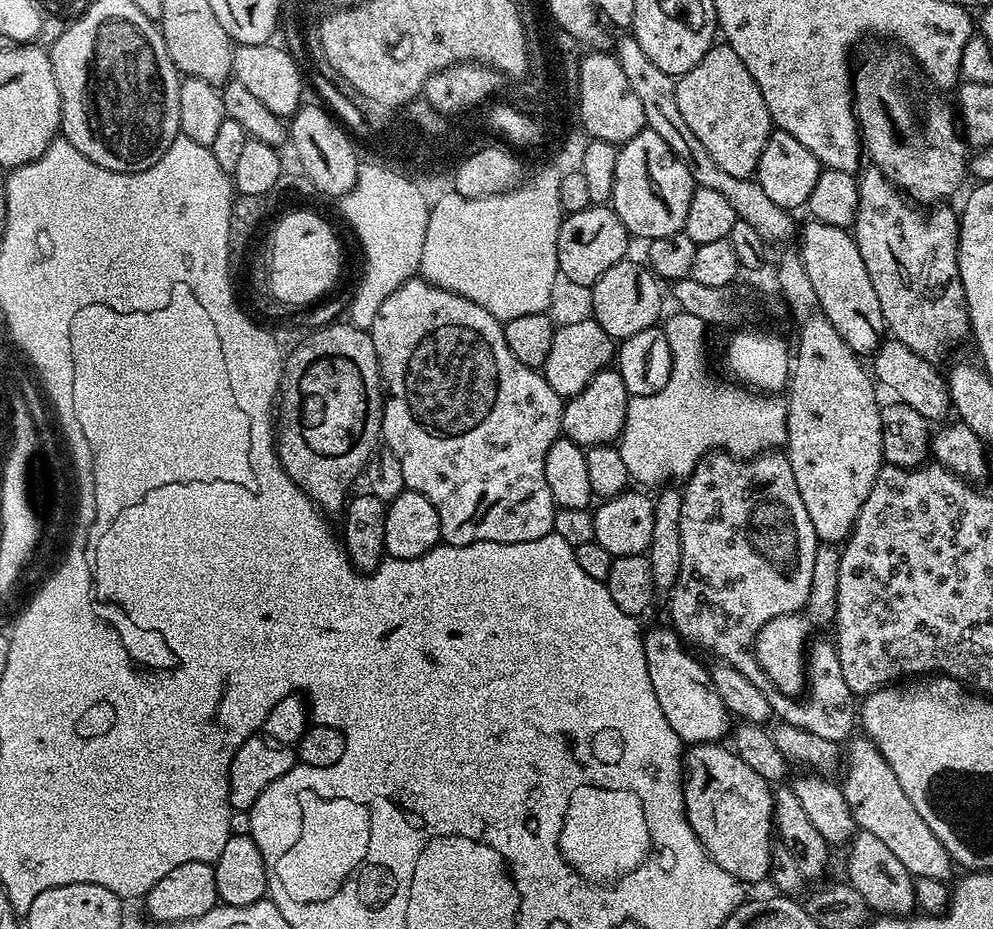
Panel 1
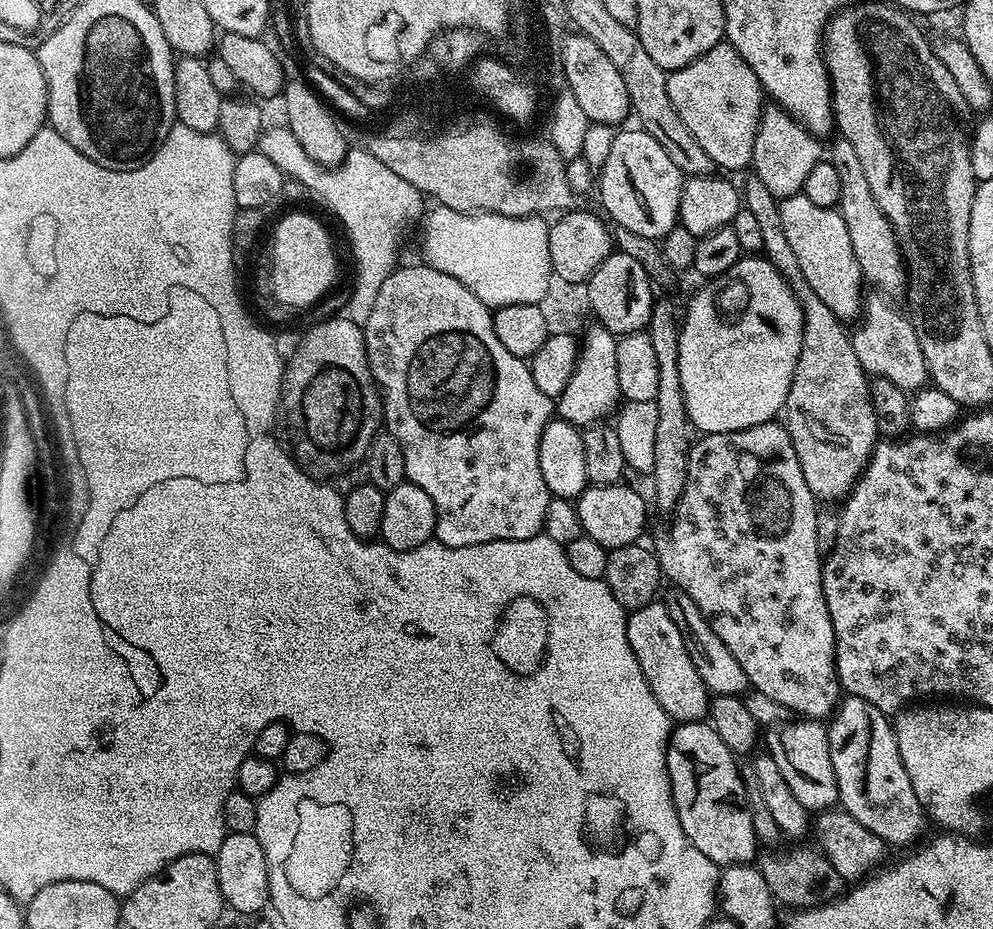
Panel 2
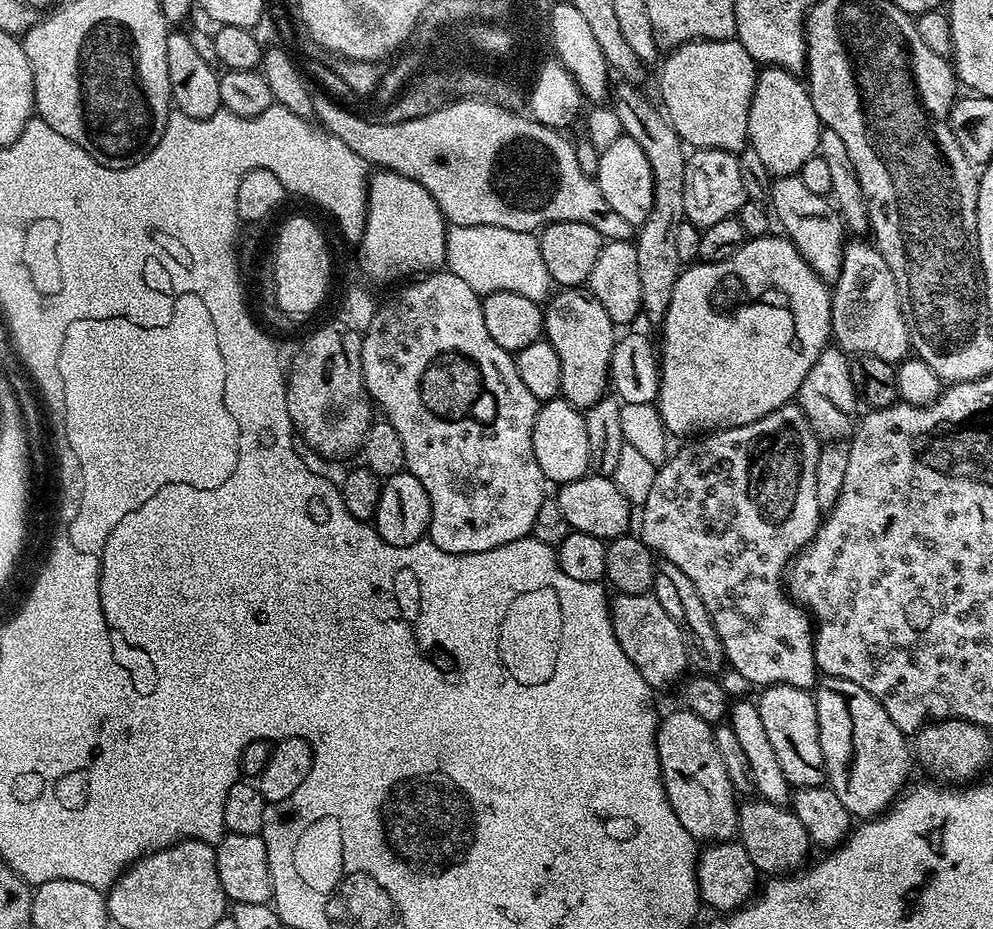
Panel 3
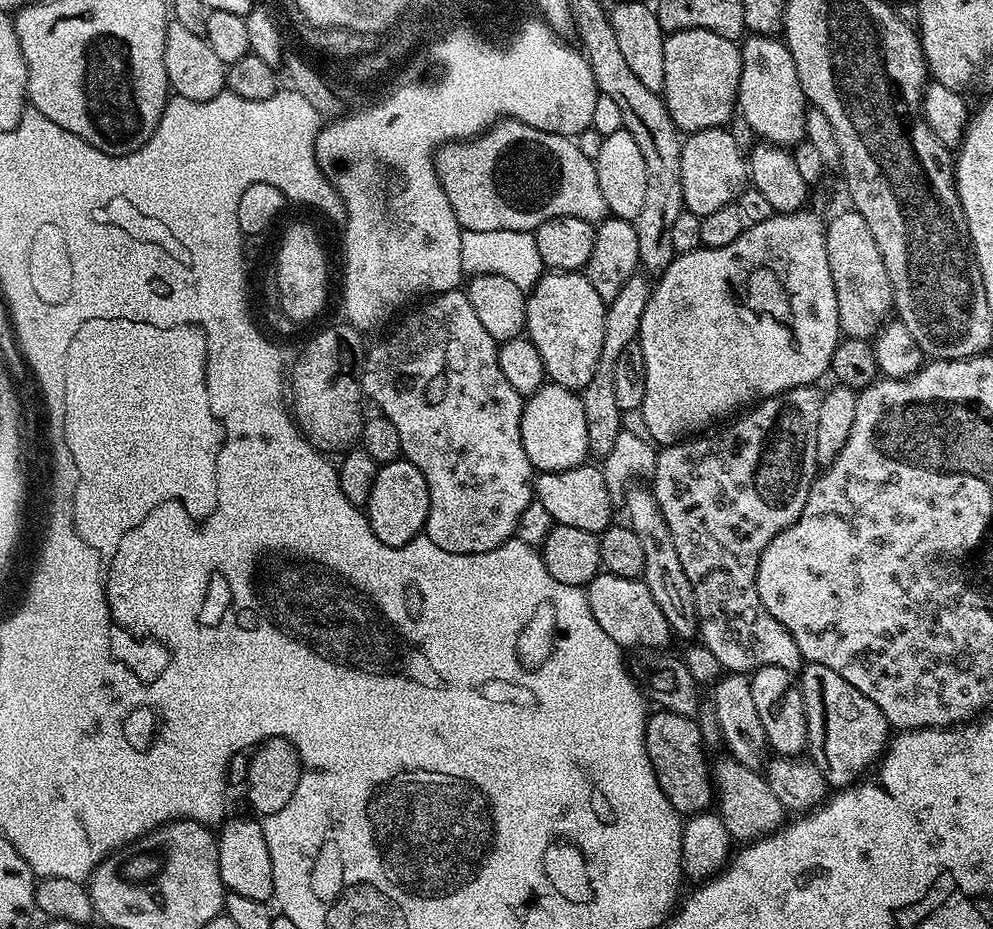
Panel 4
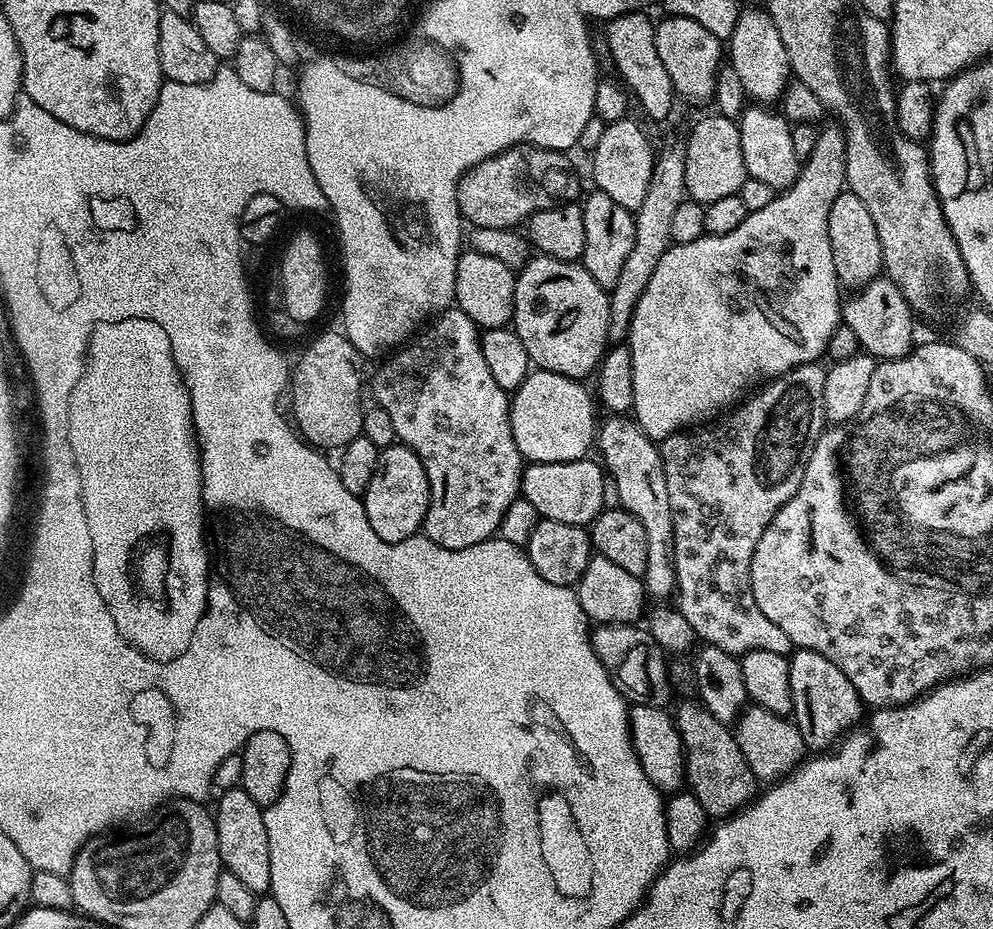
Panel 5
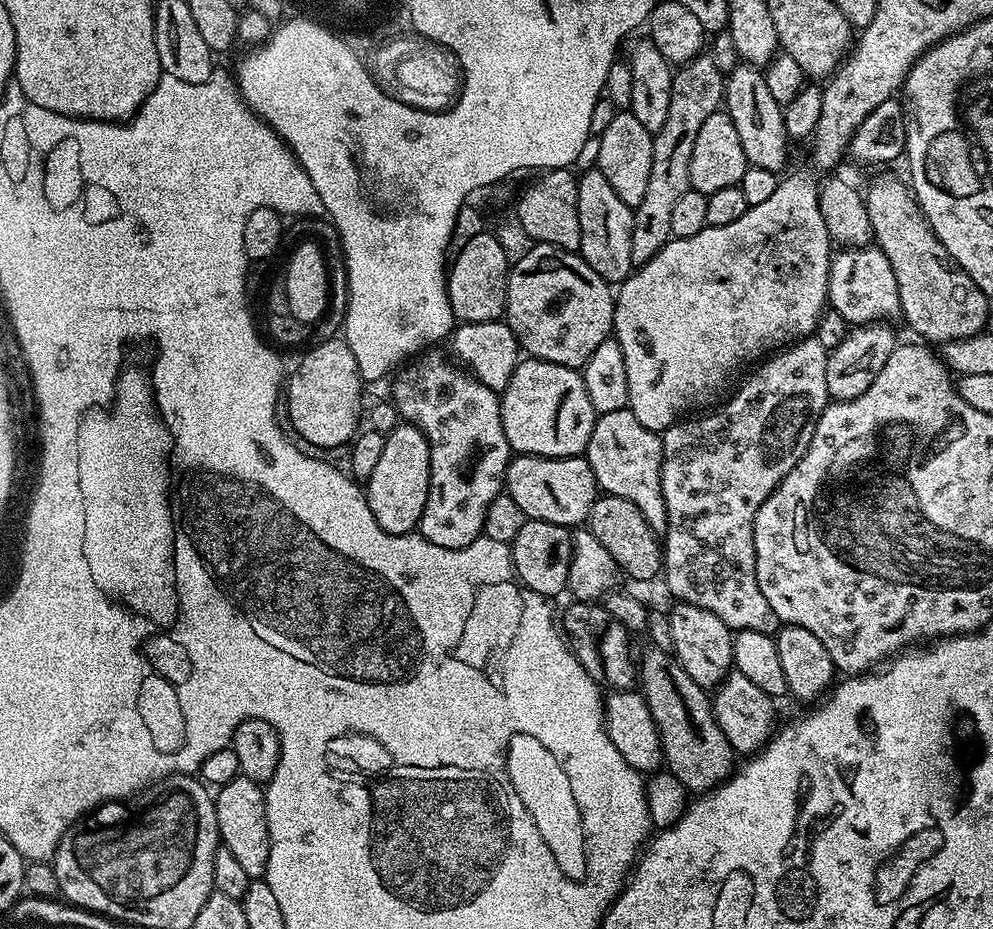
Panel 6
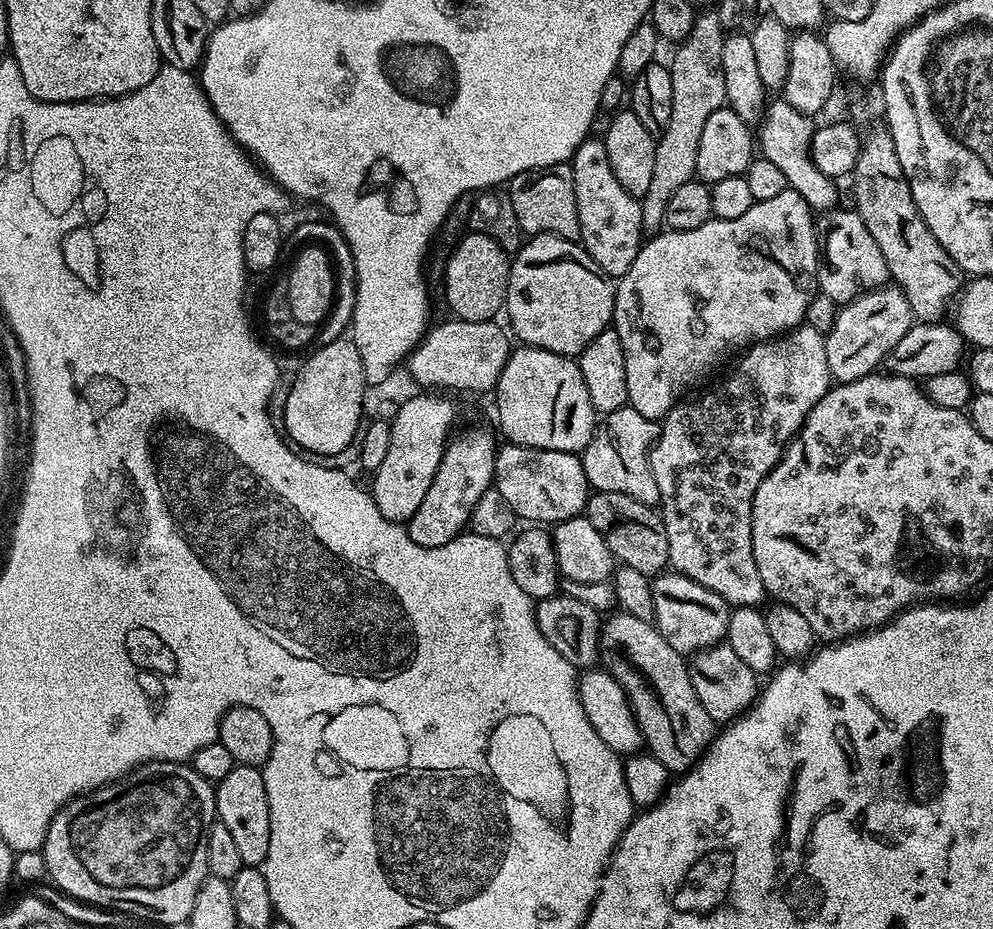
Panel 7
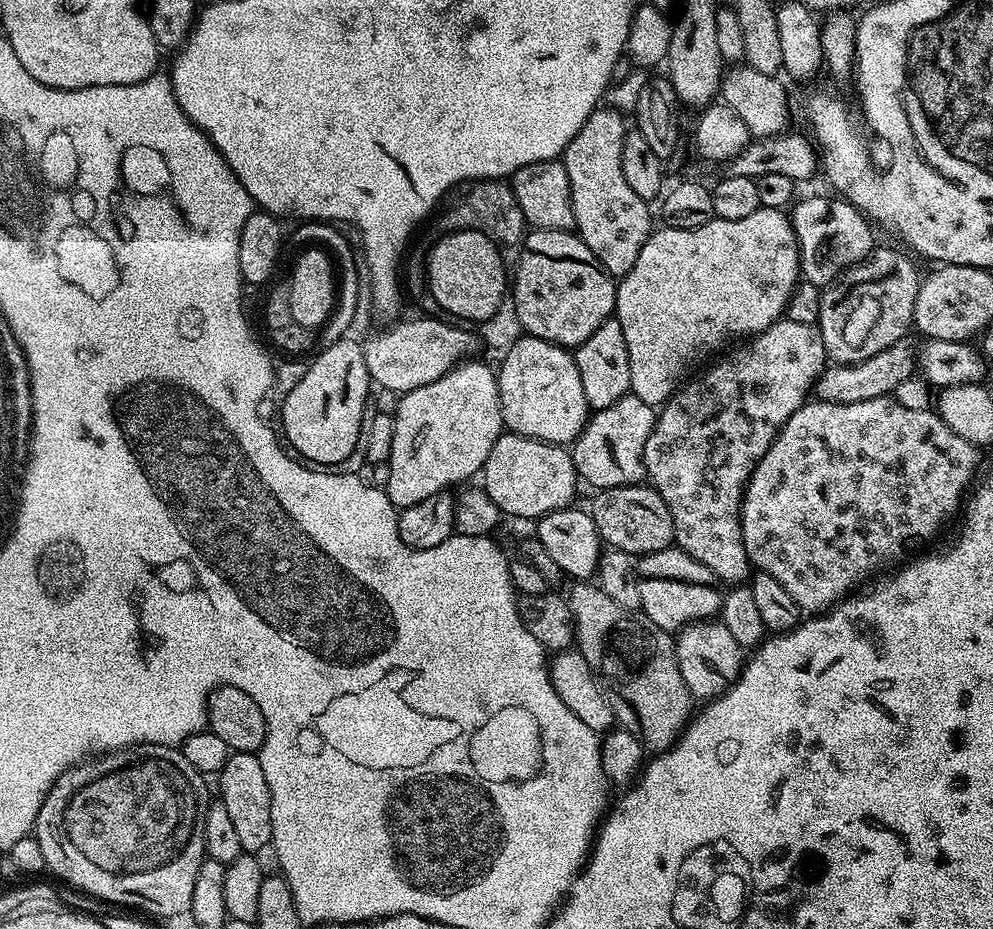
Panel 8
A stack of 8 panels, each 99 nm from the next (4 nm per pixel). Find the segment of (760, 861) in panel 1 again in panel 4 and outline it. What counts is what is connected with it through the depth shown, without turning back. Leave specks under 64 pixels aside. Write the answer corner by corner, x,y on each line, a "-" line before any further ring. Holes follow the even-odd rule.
656,710
648,717
646,754
654,766
662,794
681,814
705,811
713,803
714,785
710,779
710,760
704,757
704,736
690,716

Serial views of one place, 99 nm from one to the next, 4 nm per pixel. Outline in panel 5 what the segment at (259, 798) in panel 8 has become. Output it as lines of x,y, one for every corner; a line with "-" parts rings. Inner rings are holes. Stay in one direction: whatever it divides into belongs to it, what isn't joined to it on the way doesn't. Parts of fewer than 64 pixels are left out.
244,787
225,788
219,793
220,801
214,807
220,863
230,874
244,883
251,892
264,894
272,887
270,882
270,842
266,838
264,809
259,808
246,794

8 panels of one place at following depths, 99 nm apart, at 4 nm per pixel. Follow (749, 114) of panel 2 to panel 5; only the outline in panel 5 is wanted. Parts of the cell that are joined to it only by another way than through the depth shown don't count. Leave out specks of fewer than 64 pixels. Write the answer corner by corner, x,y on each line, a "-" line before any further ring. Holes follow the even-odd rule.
665,15
663,19
656,24
654,46
658,46
658,58
662,58
666,74
670,74
677,97
692,104
709,103
716,95
716,75
726,56
725,45
694,18

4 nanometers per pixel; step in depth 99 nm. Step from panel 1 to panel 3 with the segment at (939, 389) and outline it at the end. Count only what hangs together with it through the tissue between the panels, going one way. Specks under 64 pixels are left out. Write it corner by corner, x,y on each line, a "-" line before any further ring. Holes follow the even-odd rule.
852,238
845,243
842,270
830,288
831,339
845,353
874,354
874,358
882,358
882,362
895,366
910,356
908,331
902,318
902,302
898,298
898,282
894,282
894,274
890,274
890,266
886,266
886,258
882,258
875,243
865,240

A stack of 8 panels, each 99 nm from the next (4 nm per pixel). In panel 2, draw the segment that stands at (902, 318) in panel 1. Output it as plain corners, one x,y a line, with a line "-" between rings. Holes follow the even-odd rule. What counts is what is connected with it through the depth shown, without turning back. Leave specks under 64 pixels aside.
843,138
833,139
832,142
830,159
842,182
842,198
838,211
842,214
842,222
846,222
846,231
849,232
850,242
854,245
854,258
858,258
862,274
871,287
872,284
876,287
873,289
877,293
889,298
903,297
906,292
906,265
894,230
886,214
882,214
882,206
878,206
878,202
874,202
874,194
870,194
866,173
862,170
862,161
858,159
854,146
850,146
850,142

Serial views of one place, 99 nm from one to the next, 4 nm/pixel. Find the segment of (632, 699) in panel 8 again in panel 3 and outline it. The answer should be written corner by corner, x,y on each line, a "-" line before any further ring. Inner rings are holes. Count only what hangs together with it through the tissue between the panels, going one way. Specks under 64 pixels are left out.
751,798
739,805
740,817
736,823
738,842
750,854
750,862
754,862
757,873
791,874
805,863
810,841
806,834
806,826
798,822
791,807
783,804
771,804
759,798

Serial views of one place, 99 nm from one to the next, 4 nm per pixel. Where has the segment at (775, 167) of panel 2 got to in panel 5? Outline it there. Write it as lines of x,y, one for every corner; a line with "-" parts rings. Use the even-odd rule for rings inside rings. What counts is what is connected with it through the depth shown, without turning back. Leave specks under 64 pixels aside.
745,7
734,26
734,34
726,41
726,56
732,69
742,81
745,97
754,99
764,106
772,106
784,95
784,88
790,82
792,67
782,46
782,34
774,26
774,18
763,7

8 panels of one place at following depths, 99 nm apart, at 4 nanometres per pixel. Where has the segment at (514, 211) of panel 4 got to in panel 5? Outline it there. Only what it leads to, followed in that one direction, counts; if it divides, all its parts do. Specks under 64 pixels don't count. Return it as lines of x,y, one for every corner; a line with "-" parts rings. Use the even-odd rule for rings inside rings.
519,144
482,161
460,179
455,189
461,217
473,227
513,229
534,213
571,201
575,197
576,184
568,171
560,170
561,160
564,158
559,152

